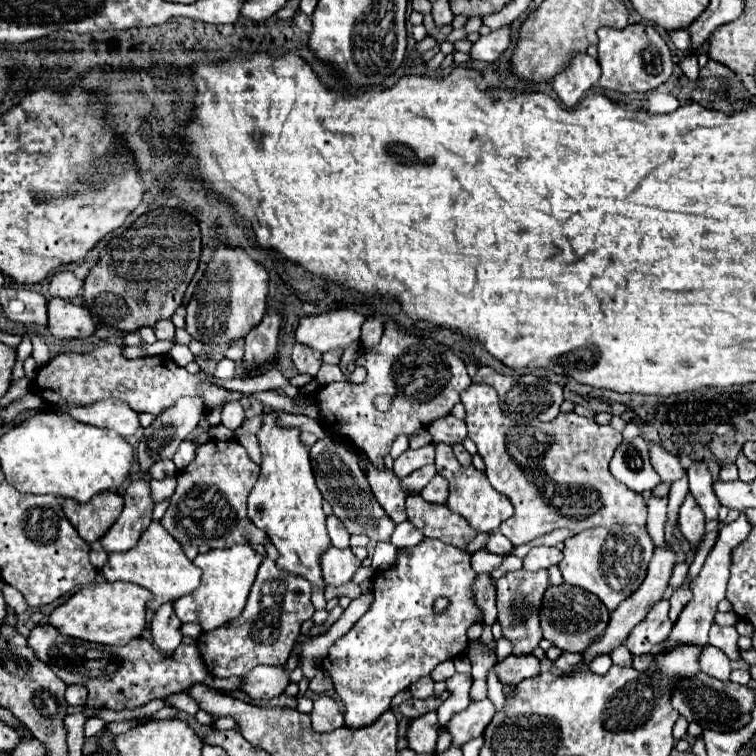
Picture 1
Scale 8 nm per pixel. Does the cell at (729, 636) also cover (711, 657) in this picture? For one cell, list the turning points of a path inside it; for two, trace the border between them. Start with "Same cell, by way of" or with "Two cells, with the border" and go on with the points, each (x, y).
Two cells, with the border (708, 644), (722, 650), (722, 652), (724, 652), (724, 654), (731, 661)

